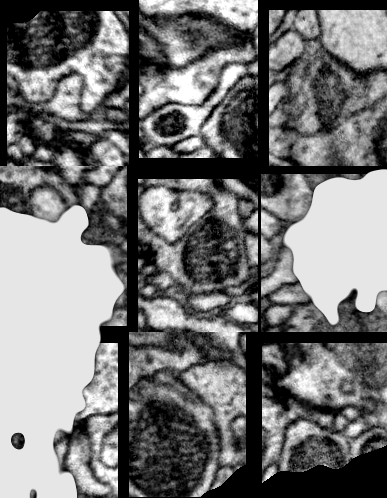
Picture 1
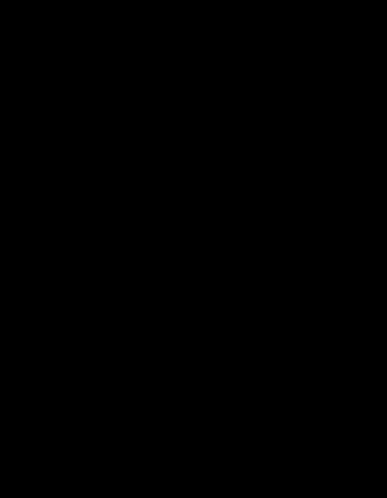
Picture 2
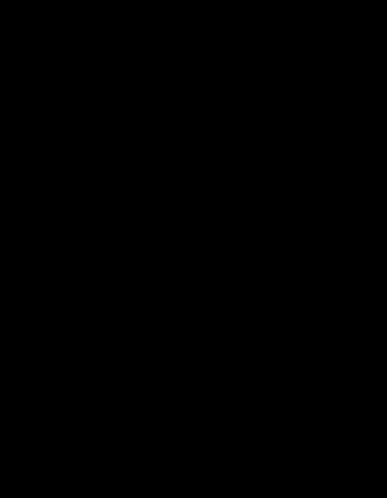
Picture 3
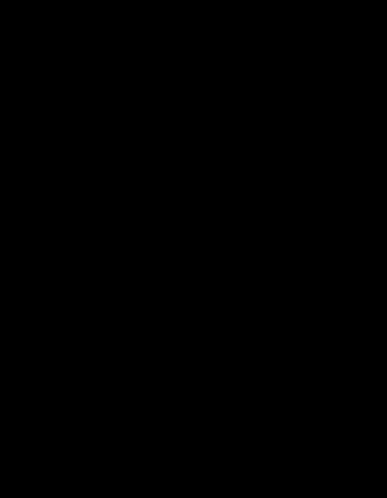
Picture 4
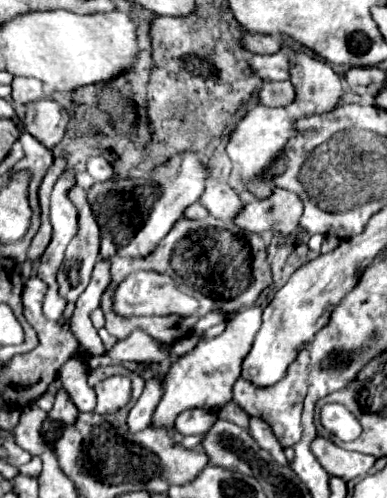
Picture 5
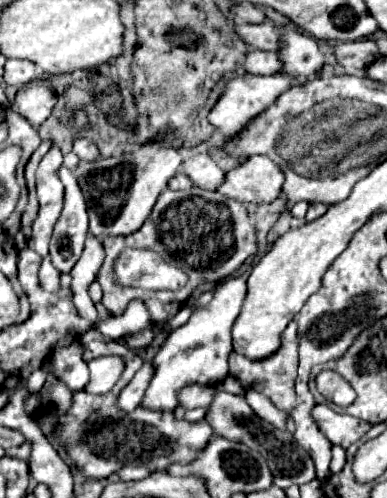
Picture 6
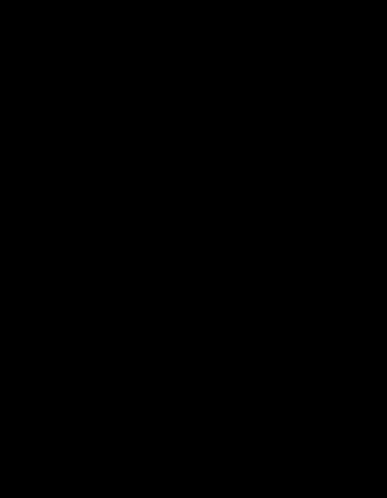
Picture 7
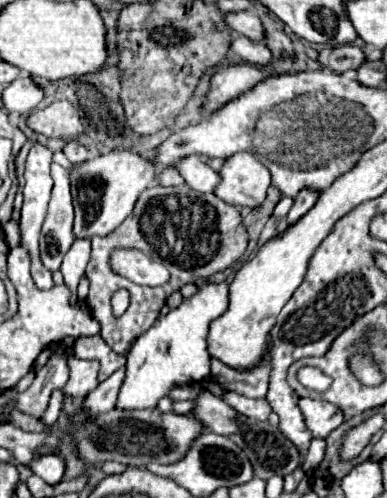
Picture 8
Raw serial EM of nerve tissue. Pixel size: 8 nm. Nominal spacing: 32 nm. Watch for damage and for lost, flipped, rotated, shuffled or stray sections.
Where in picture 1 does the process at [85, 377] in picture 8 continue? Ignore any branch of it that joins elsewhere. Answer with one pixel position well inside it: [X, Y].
[46, 208]

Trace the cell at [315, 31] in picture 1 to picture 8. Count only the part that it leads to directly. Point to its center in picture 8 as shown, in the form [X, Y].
[5, 73]

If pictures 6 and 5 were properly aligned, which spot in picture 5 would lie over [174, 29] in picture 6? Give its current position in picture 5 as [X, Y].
[195, 57]

